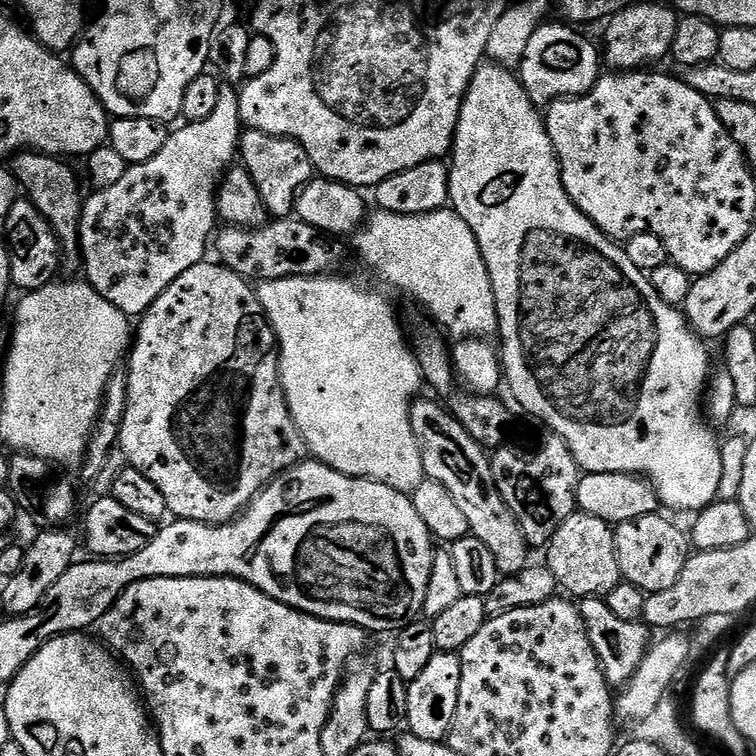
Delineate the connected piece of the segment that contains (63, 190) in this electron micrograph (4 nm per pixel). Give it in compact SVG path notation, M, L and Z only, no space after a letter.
M25 150L10 160L10 171L16 178L16 183L22 189L23 195L46 218L52 228L56 241L60 244L65 269L77 267L77 257L80 256L80 219L84 209L85 197L80 196L80 180L71 168L67 159L58 156L48 156L44 152Z

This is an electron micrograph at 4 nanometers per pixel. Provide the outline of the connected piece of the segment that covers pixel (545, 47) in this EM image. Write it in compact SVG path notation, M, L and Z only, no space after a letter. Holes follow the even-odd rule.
M545 22L530 38L526 45L526 54L522 58L518 75L520 85L526 94L538 106L553 104L555 100L570 100L573 96L581 96L600 81L602 69L602 52L583 36L575 27L564 24ZM572 27L572 28L567 28Z

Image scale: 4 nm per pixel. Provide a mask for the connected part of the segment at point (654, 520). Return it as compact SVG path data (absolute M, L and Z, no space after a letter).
M653 514L624 524L615 525L616 553L620 575L625 581L638 586L646 594L661 592L678 582L682 566L686 566L690 555L690 540L676 524L671 524L661 514Z

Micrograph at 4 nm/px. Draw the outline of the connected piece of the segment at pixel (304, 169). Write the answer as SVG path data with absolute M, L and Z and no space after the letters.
M245 131L240 137L238 160L250 174L250 178L254 178L254 186L258 186L258 194L262 194L262 202L272 218L291 217L295 213L300 191L314 178L310 154L306 154L304 147L289 136Z

